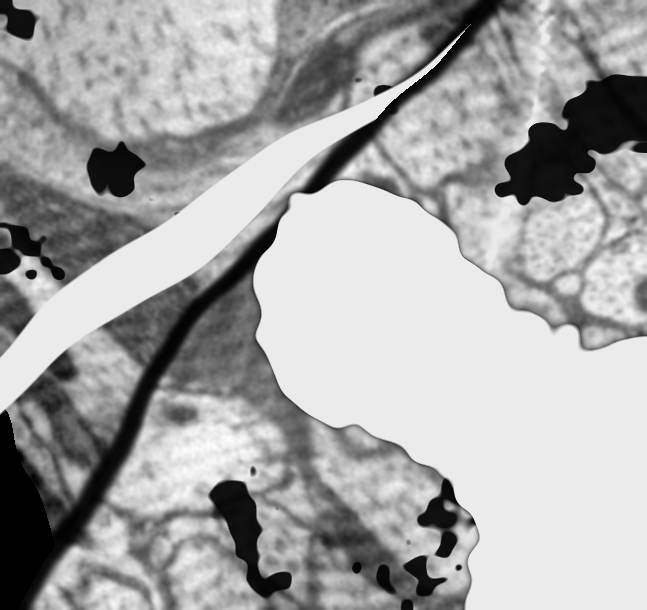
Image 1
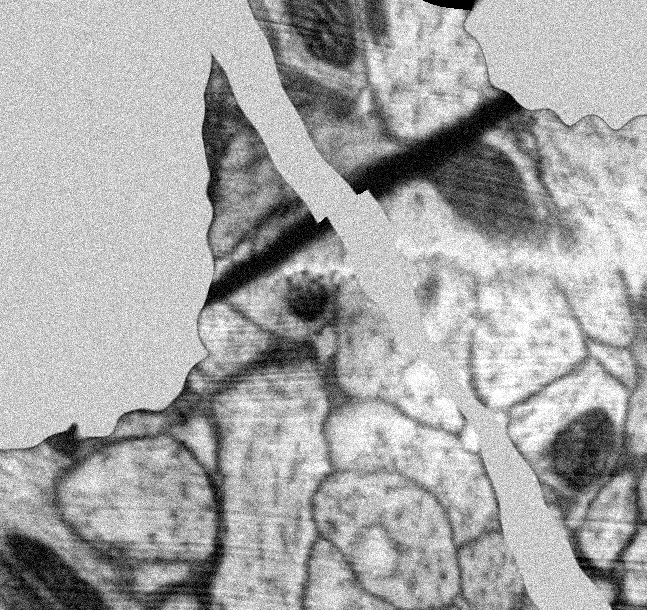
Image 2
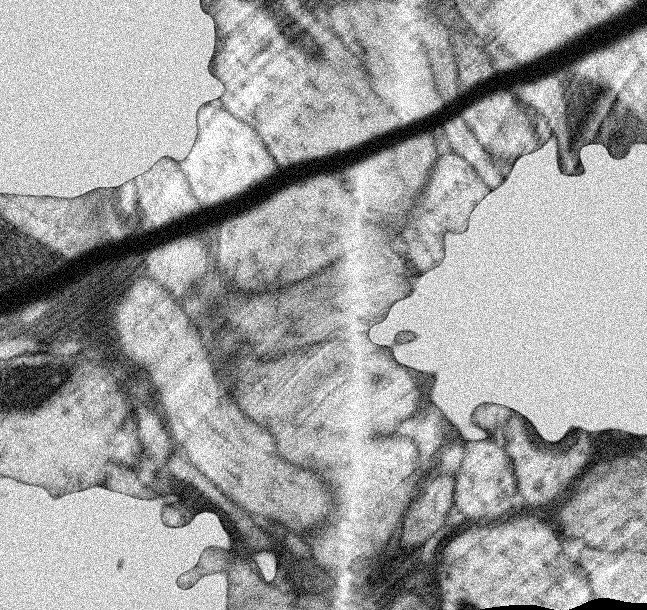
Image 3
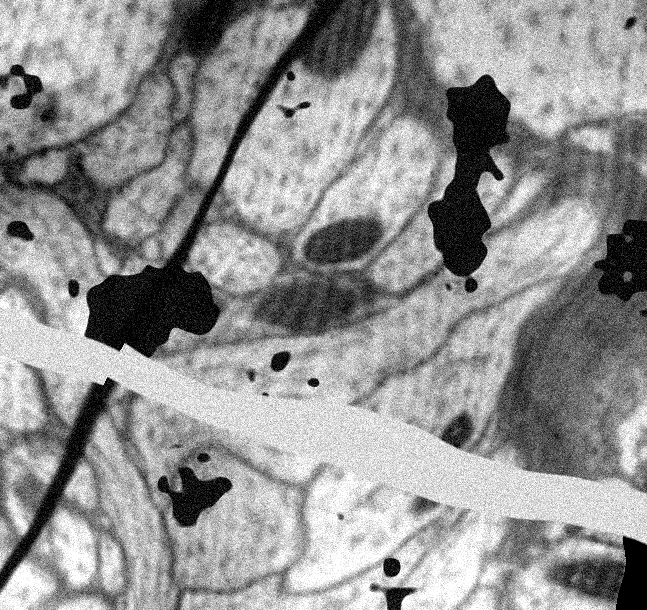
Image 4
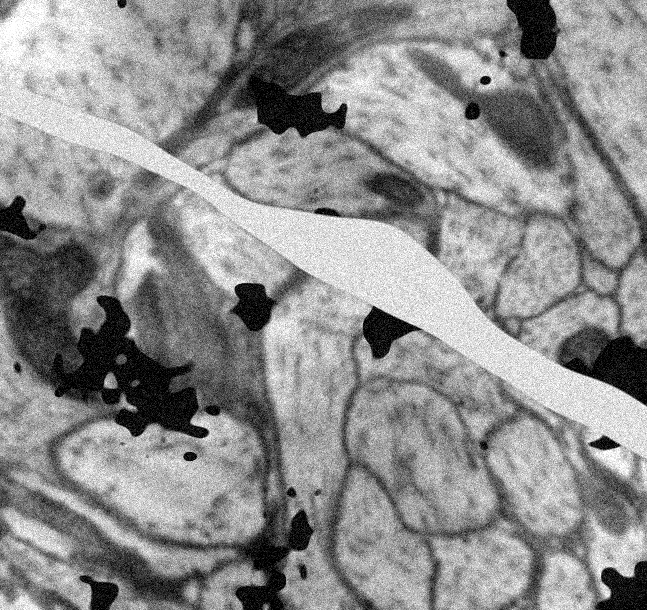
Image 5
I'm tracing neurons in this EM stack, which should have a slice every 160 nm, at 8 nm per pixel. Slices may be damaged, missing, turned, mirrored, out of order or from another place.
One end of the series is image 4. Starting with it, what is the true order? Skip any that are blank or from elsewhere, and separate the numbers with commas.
4, 3, 1, 5, 2

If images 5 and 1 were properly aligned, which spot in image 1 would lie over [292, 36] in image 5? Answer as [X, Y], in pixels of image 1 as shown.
[348, 23]

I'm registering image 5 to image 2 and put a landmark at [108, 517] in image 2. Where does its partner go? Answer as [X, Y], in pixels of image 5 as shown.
[159, 482]

